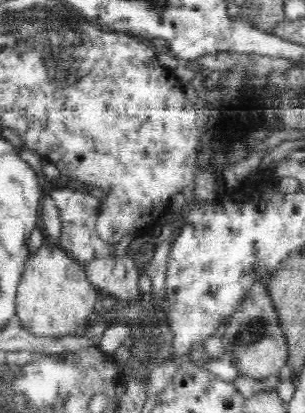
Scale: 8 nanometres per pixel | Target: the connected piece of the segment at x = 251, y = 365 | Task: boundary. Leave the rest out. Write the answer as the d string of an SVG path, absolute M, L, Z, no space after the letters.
M253 272L253 284L240 303L239 311L229 319L227 330L221 337L224 358L239 368L239 375L248 375L253 379L265 379L269 375L277 374L279 369L286 365L289 354L286 332L281 327L281 321L267 285L258 280L257 273Z

